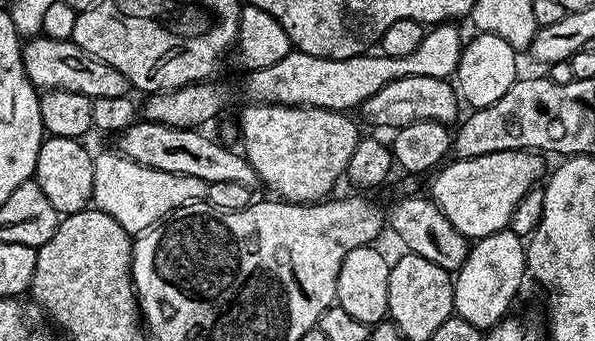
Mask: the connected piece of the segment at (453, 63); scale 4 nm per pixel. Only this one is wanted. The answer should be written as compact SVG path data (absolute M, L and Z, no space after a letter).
M446 22L432 27L412 54L387 56L358 54L331 59L309 55L297 49L290 50L286 57L269 67L254 69L245 84L249 97L258 103L285 104L293 107L312 107L333 111L350 111L373 97L382 86L405 76L439 77L446 79L456 73L461 60L463 39L456 25Z

